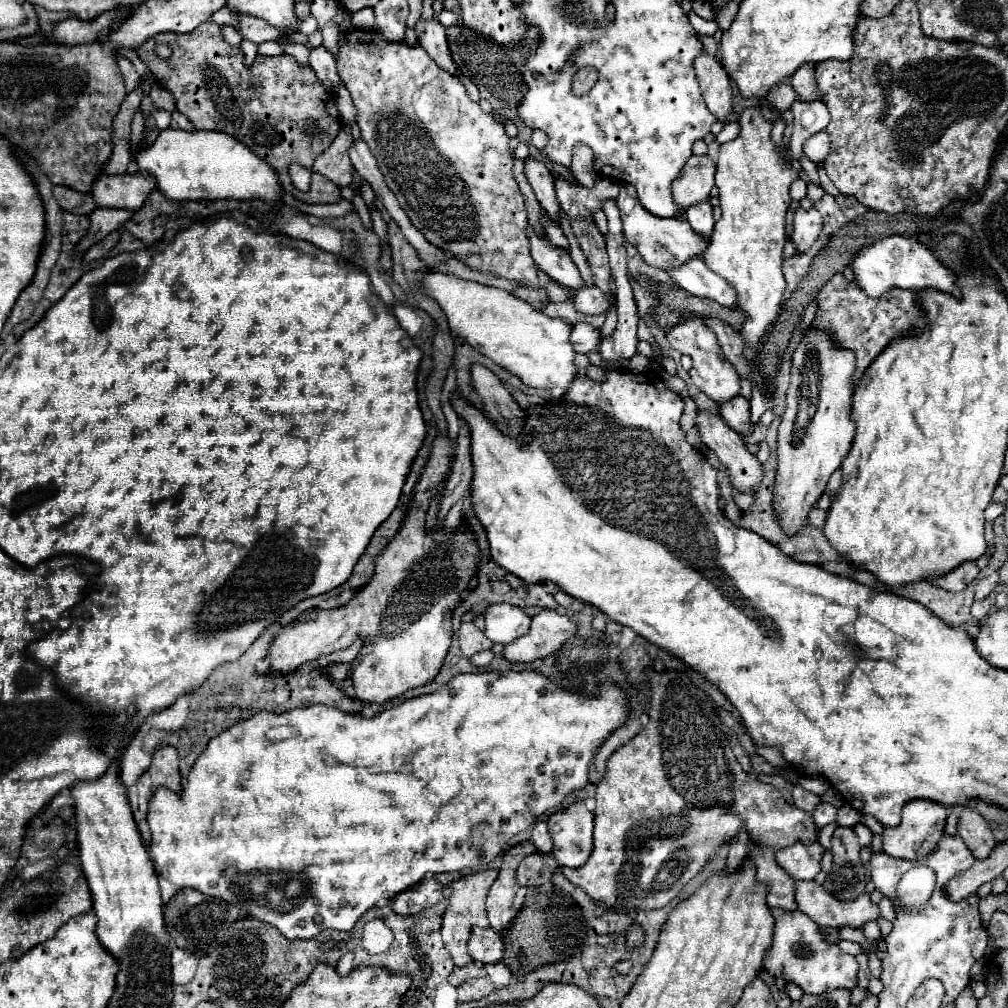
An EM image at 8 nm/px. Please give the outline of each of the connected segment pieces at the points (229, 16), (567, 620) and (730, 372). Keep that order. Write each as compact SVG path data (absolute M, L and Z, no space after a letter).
M224 7L222 11L218 11L218 15L212 15L210 19L214 19L214 23L222 23L222 25L230 25L230 27L234 27L234 25L238 23L236 17L238 17L238 11Z
M544 609L532 617L532 627L526 635L506 645L504 657L516 663L530 663L556 653L576 635L576 631L578 625L570 615Z
M692 319L692 321L680 323L678 327L670 329L666 333L666 337L668 337L668 343L672 349L678 349L680 353L686 353L692 357L693 366L689 371L692 383L702 393L706 393L714 403L724 403L724 401L730 401L736 395L740 395L740 375L734 371L730 361L724 357L716 335L704 325L702 319Z

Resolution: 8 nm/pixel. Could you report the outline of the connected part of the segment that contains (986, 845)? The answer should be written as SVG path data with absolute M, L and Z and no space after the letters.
M964 805L962 809L962 819L958 821L958 835L964 839L964 843L978 861L988 859L996 845L990 827L986 827L986 821L970 805Z

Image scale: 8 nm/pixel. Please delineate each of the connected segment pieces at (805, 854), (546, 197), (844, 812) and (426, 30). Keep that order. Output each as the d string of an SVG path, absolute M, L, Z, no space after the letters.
M820 843L812 845L792 845L776 851L776 863L794 879L804 879L810 881L820 873L820 861L824 857L824 849Z
M526 157L524 159L524 175L526 175L530 187L534 189L536 199L540 201L542 209L546 209L550 219L556 221L560 205L558 205L558 199L554 197L554 177L546 169L546 165L542 161Z
M844 805L842 809L838 809L838 825L846 825L846 827L852 827L860 823L860 813L850 809L848 805Z
M418 19L414 29L416 29L416 35L418 35L418 43L438 63L438 67L442 67L448 73L458 73L456 67L454 67L454 61L452 61L452 55L450 55L450 49L448 49L448 41L446 41L446 33L444 33L444 27L440 25L440 21Z

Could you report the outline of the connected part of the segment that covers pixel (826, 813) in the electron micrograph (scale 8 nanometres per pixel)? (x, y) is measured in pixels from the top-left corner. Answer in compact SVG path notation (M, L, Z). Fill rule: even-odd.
M820 803L814 813L812 813L814 823L818 825L818 829L822 829L828 823L836 823L836 807L830 803Z

